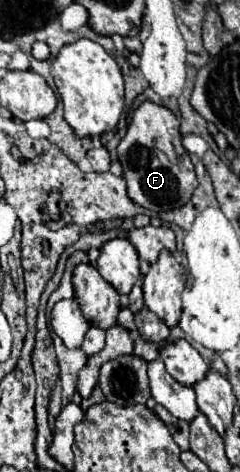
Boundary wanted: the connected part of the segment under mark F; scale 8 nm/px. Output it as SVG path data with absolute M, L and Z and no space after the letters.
M145 101L135 109L127 135L117 147L129 199L153 213L183 207L199 185L189 153L181 145L179 127L179 119L167 107Z

